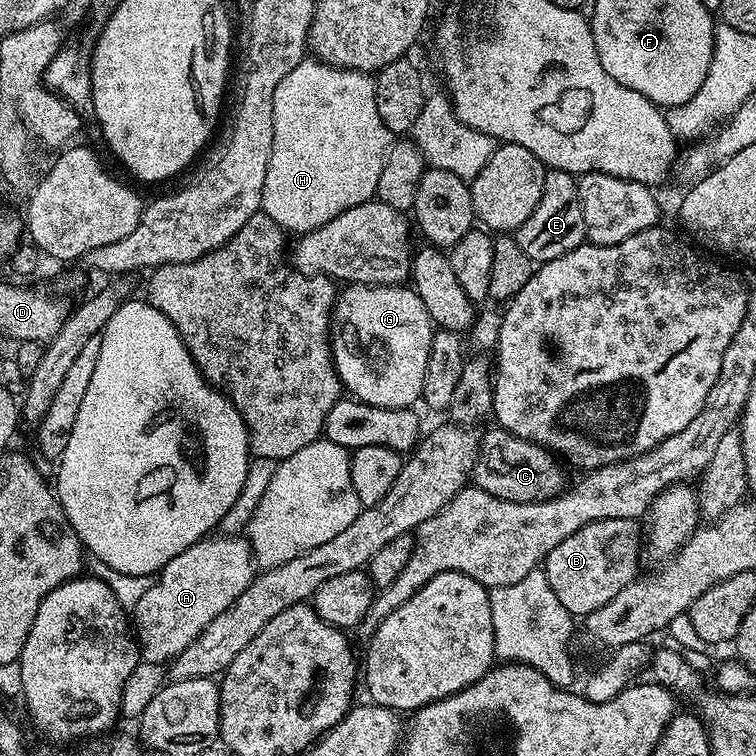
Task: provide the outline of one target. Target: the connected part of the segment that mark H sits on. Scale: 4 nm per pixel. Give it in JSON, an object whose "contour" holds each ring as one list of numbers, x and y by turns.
{"contour":[[304,59,274,90,274,146,270,166,266,166,266,186,262,186,262,211,289,233,303,234,322,227,338,214,375,197,382,162,386,162,392,143,393,133,378,118,376,82,369,73]]}

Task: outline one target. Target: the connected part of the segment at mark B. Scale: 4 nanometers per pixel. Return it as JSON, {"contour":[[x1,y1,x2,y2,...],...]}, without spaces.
{"contour":[[606,518,582,526,570,538,558,542,554,550,544,557,542,570,558,594,558,602,566,606,573,618,589,616,594,610,606,606,618,590,637,579,642,552,642,528,635,520]]}

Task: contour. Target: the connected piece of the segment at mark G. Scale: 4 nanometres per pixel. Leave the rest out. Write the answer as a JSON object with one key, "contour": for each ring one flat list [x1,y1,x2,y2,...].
{"contour":[[348,284,337,295,331,316,332,358,349,397,372,407,412,408,424,395,426,362,434,325,416,289,398,284]]}

